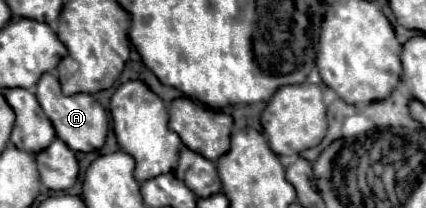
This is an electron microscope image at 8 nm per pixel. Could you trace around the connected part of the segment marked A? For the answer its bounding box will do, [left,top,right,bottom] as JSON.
[35,74,107,152]

